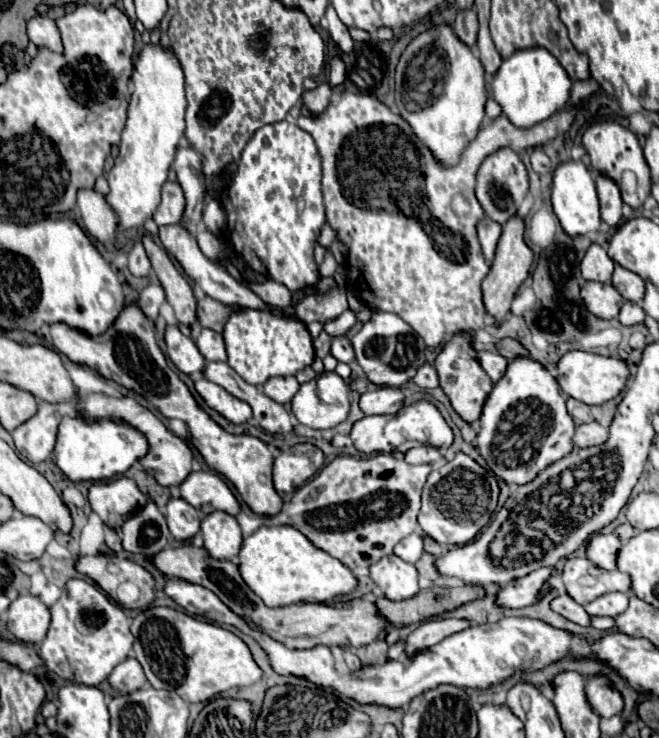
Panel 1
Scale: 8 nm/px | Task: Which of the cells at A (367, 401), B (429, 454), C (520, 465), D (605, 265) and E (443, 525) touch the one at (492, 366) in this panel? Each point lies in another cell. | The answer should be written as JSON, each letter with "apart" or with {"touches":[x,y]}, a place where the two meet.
{"A":"apart","B":"apart","C":{"touches":[503,373]},"D":"apart","E":"apart"}

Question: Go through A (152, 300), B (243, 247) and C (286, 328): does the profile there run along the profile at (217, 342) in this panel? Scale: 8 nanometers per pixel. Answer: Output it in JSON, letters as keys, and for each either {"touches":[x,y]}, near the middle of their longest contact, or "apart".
{"A":"apart","B":"apart","C":{"touches":[225,346]}}

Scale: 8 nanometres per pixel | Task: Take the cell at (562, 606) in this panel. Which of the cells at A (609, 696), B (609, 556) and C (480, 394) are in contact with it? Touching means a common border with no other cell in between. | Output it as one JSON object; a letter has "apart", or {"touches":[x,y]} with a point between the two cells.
{"A":"apart","B":"apart","C":"apart"}

